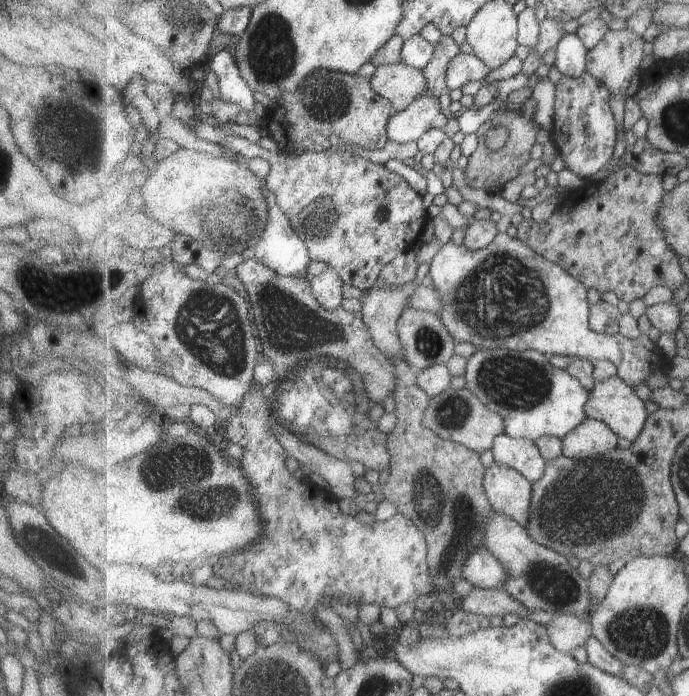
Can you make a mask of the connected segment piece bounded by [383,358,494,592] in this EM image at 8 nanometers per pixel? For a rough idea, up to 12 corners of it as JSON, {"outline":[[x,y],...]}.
{"outline":[[395,364],[386,500],[426,534],[451,592],[494,510],[478,451],[423,424],[419,371]]}

